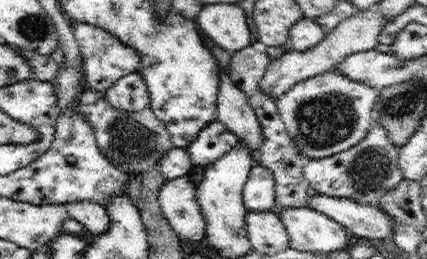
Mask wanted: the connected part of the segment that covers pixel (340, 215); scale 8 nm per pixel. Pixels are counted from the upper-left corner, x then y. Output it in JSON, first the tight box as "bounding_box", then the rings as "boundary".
{"bounding_box":[308,193,392,240],"boundary":[[[318,193],[308,198],[308,207],[341,223],[354,240],[392,237],[392,217],[376,205],[360,205],[347,197],[332,197]]]}

